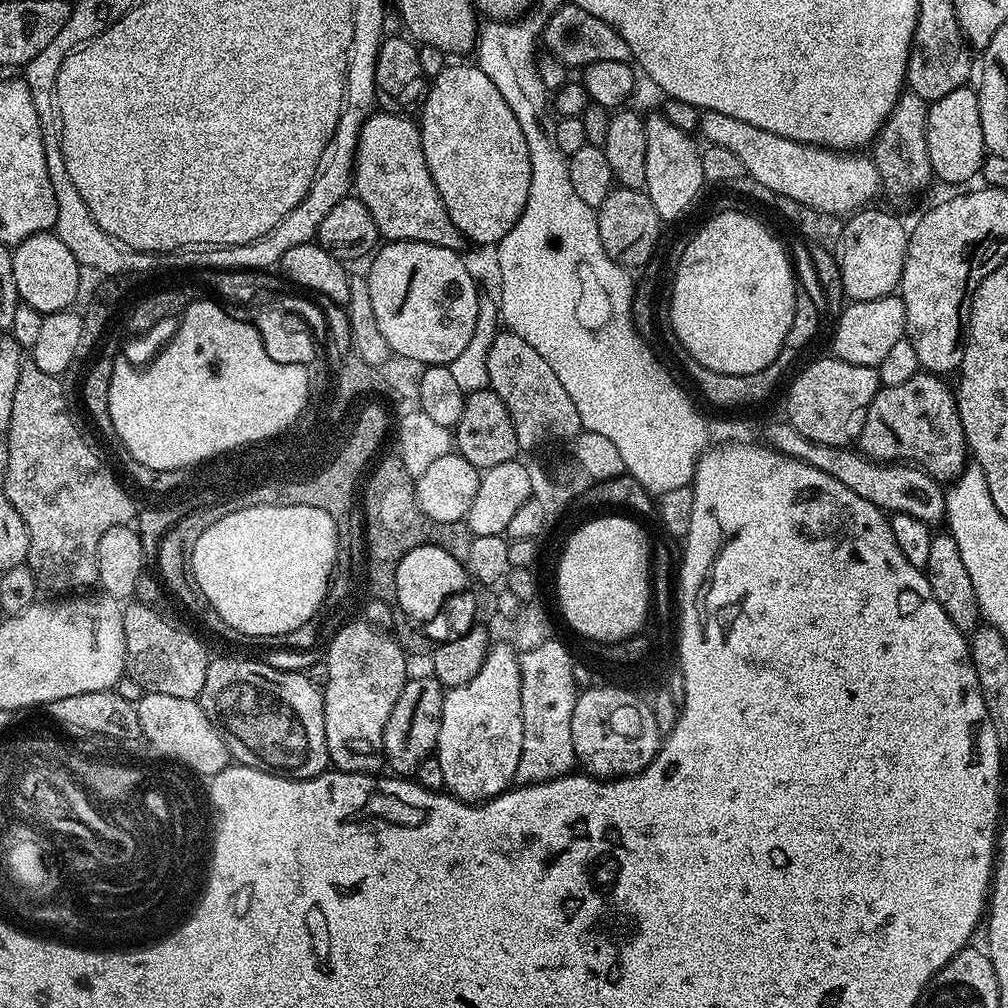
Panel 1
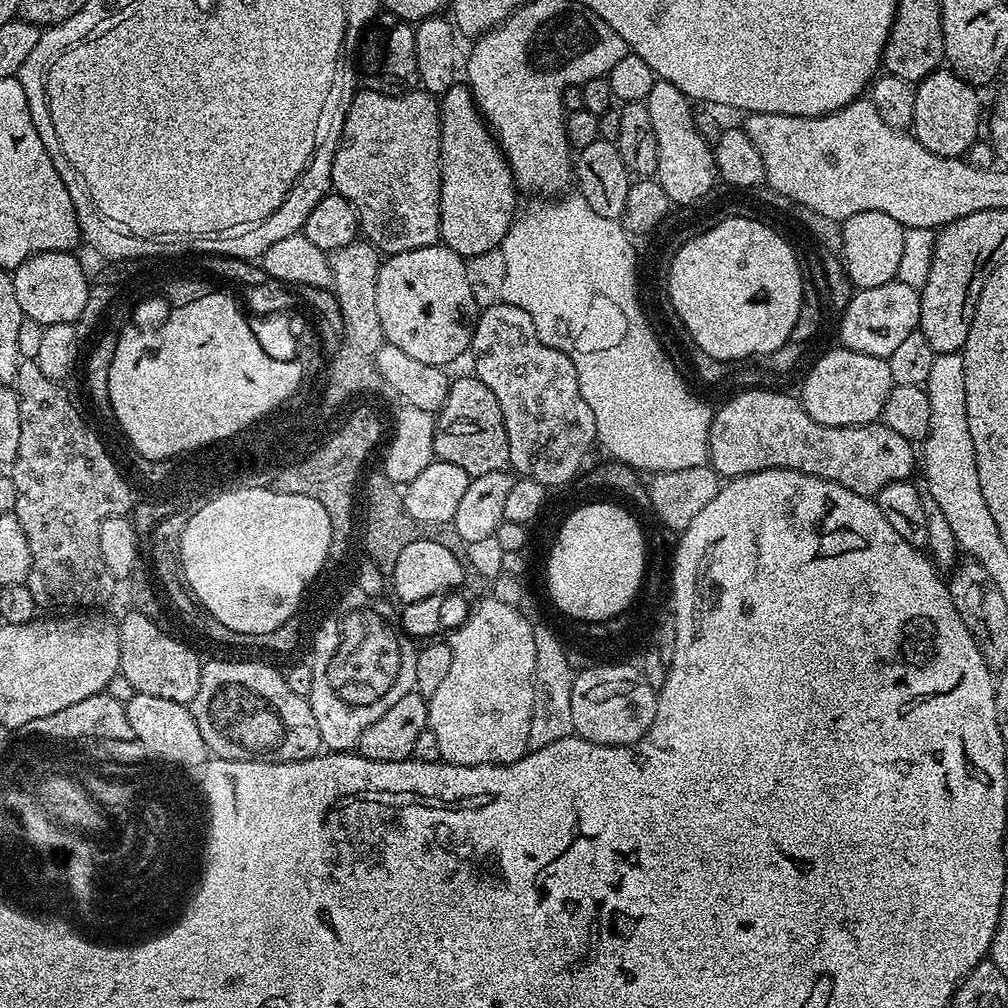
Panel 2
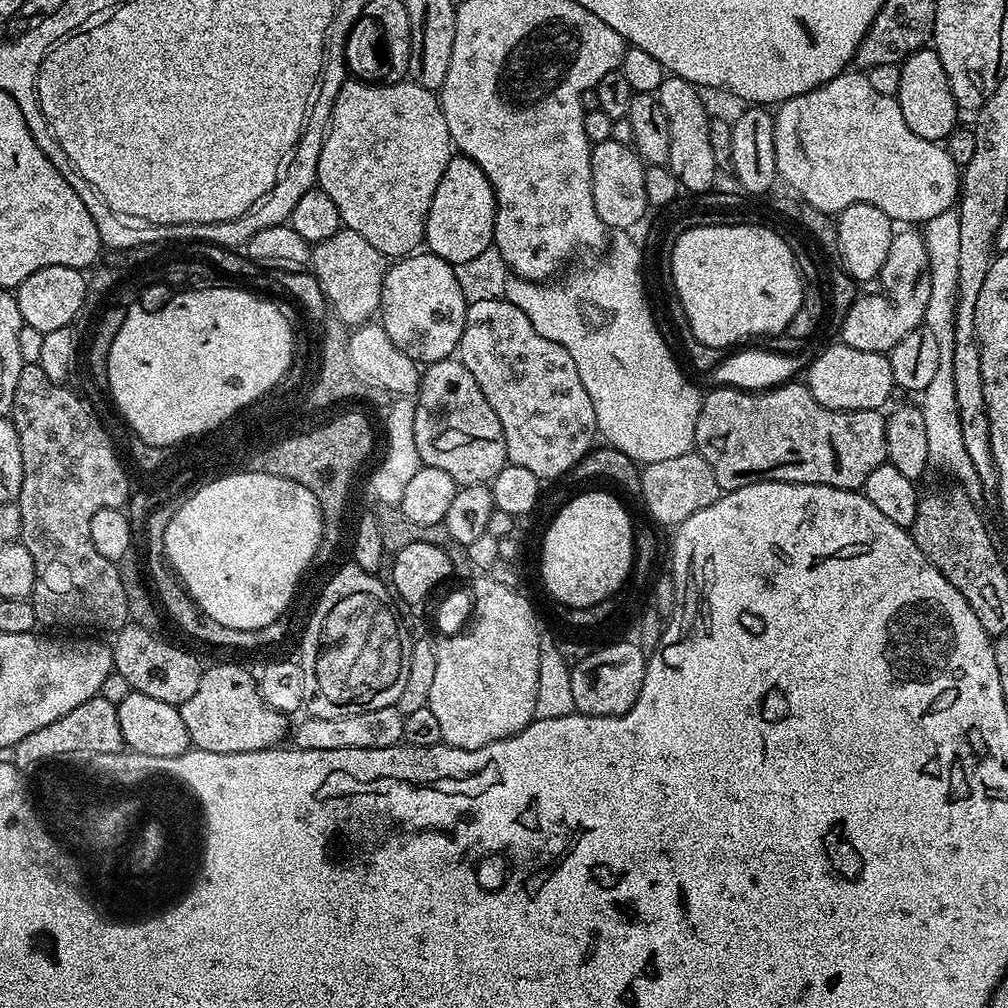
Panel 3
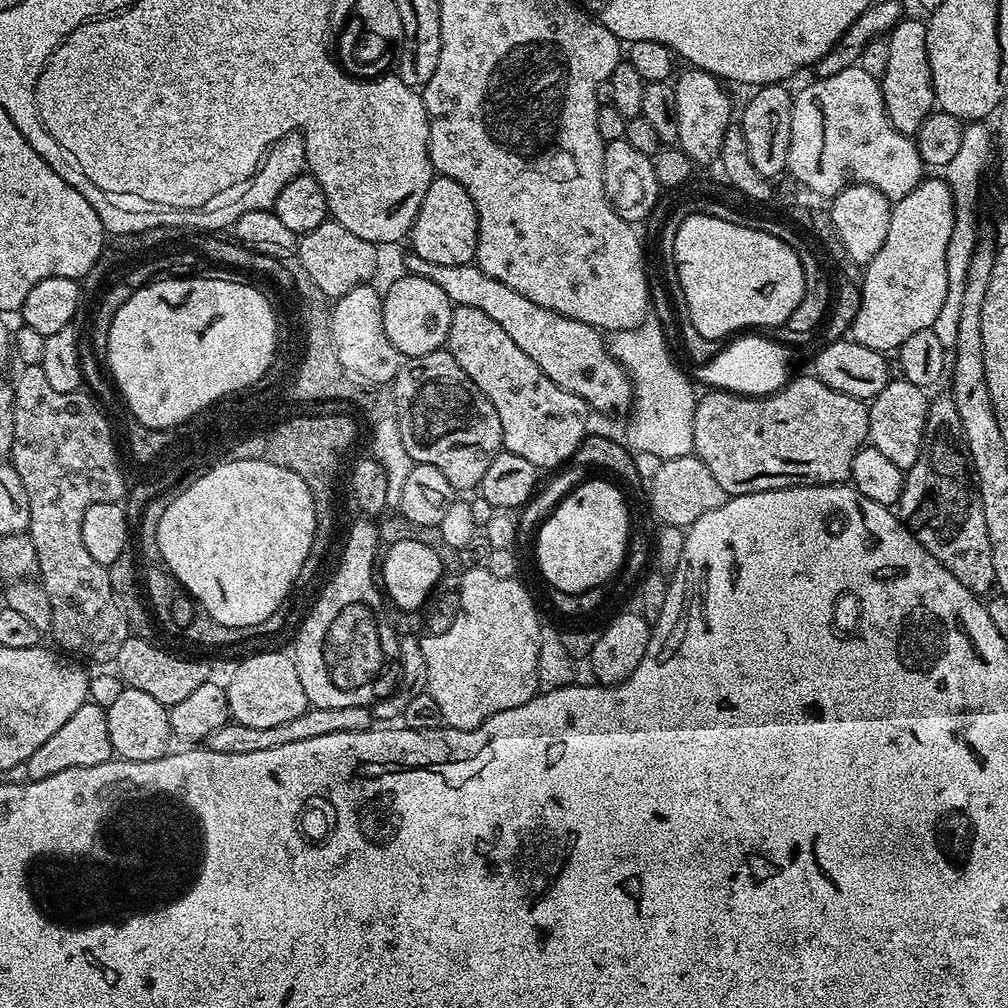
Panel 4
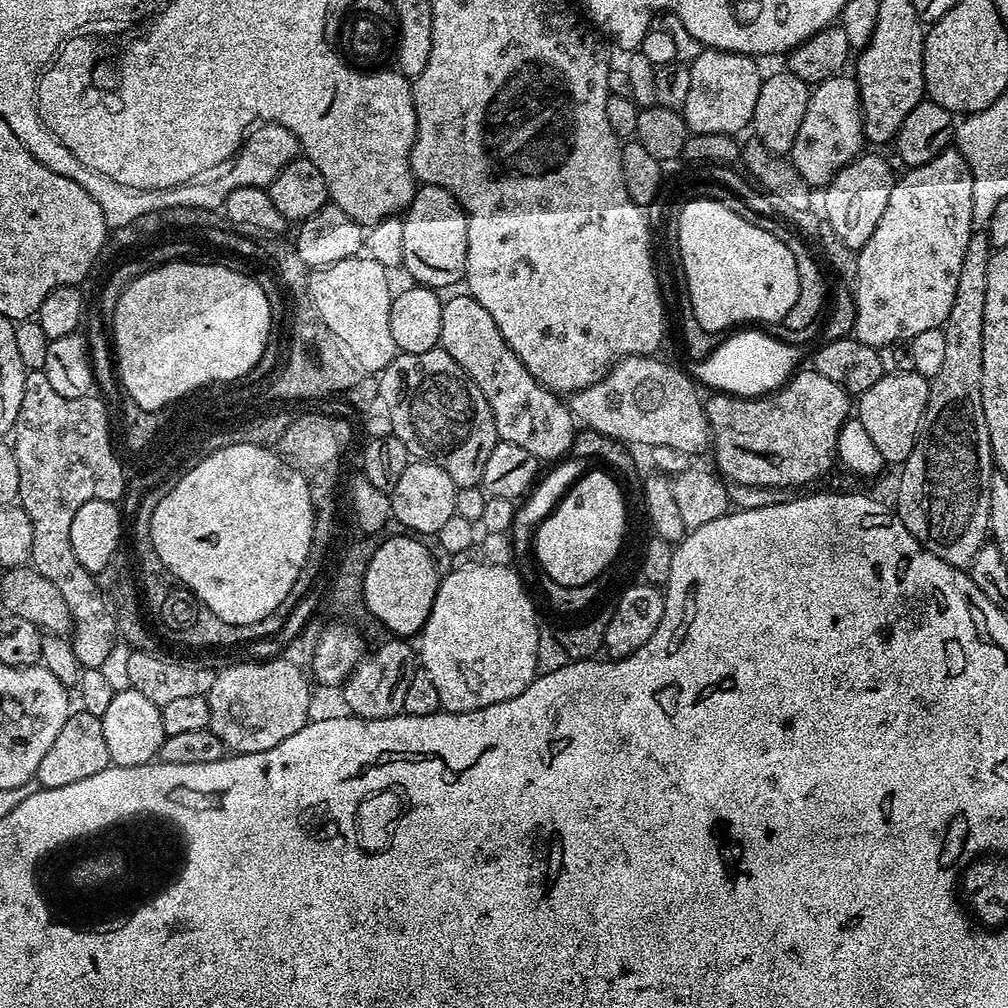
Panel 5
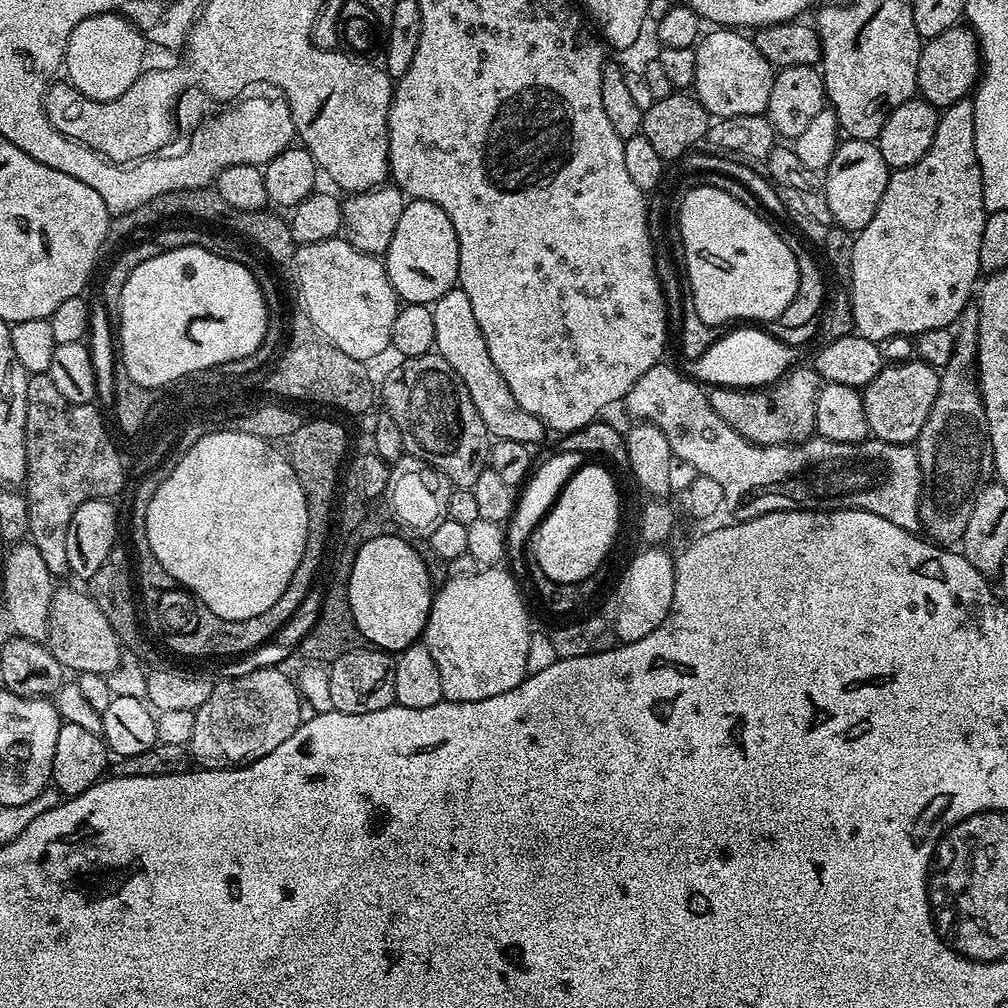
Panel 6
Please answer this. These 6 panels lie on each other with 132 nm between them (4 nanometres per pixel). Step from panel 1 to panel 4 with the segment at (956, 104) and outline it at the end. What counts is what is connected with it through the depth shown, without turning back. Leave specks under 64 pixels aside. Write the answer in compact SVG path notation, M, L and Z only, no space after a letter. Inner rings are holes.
M904 18L887 37L890 62L886 62L886 70L880 80L880 89L884 95L886 114L894 130L898 130L904 136L915 137L922 122L926 122L926 118L933 112L936 103L930 74L930 58L926 54L927 29L928 25L923 19Z

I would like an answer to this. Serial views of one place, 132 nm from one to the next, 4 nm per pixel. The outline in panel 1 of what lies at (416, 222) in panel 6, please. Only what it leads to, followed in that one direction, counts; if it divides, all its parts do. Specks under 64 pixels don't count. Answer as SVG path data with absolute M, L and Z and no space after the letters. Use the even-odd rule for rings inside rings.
M449 63L442 74L431 77L418 112L418 123L426 165L454 226L473 245L499 245L514 222L518 222L526 198L534 192L530 188L530 149L526 147L518 118L514 118L514 110L506 106L506 98L498 94L494 82L475 63Z

